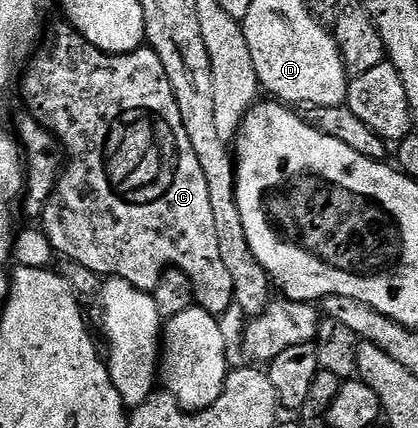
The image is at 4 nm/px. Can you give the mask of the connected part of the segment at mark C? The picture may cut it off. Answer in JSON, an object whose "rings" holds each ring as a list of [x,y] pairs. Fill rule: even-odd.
{"rings":[[[64,25],[59,27],[51,35],[51,44],[48,47],[40,46],[37,54],[26,64],[27,72],[22,72],[21,83],[23,79],[23,103],[26,110],[36,119],[46,131],[52,131],[56,139],[63,144],[65,152],[66,166],[62,168],[59,176],[59,182],[56,183],[53,193],[49,197],[49,201],[43,207],[43,214],[41,216],[41,229],[47,235],[47,240],[51,243],[52,252],[58,253],[63,259],[72,259],[77,261],[77,265],[85,265],[85,269],[93,269],[93,273],[97,273],[100,277],[114,277],[116,279],[124,279],[129,281],[129,285],[133,285],[137,289],[146,291],[148,293],[154,292],[158,285],[159,276],[163,274],[168,268],[175,268],[185,273],[192,282],[192,289],[195,290],[195,303],[200,307],[204,307],[210,315],[220,317],[226,313],[226,310],[235,302],[235,290],[233,289],[233,277],[229,277],[229,268],[226,267],[224,259],[221,257],[221,248],[217,246],[217,224],[213,222],[213,205],[209,202],[209,185],[205,185],[205,172],[201,169],[201,164],[197,161],[197,153],[193,153],[193,145],[189,145],[189,137],[185,133],[185,121],[181,121],[181,109],[177,109],[177,97],[173,93],[173,85],[169,85],[169,73],[165,73],[165,65],[161,65],[161,57],[157,57],[157,53],[149,46],[138,47],[136,51],[130,51],[124,55],[107,55],[101,49],[97,49],[89,41],[85,41],[85,37],[79,34],[74,27]]]}

